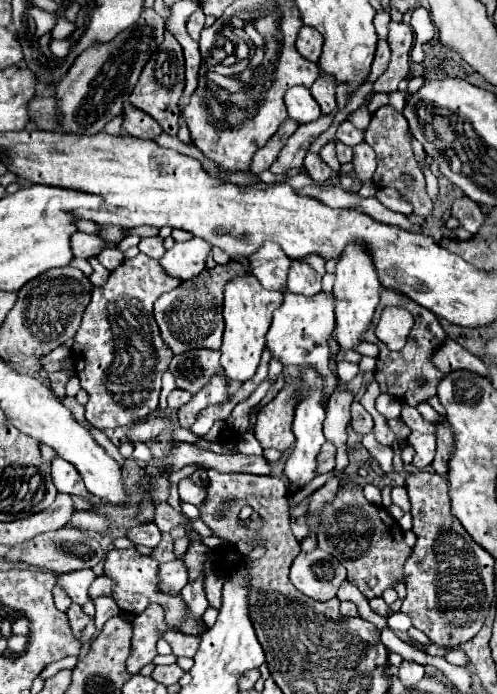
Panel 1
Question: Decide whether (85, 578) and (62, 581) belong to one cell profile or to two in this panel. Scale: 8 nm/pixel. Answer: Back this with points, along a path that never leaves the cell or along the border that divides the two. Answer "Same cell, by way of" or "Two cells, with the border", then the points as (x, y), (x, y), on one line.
Same cell, by way of (74, 581)

